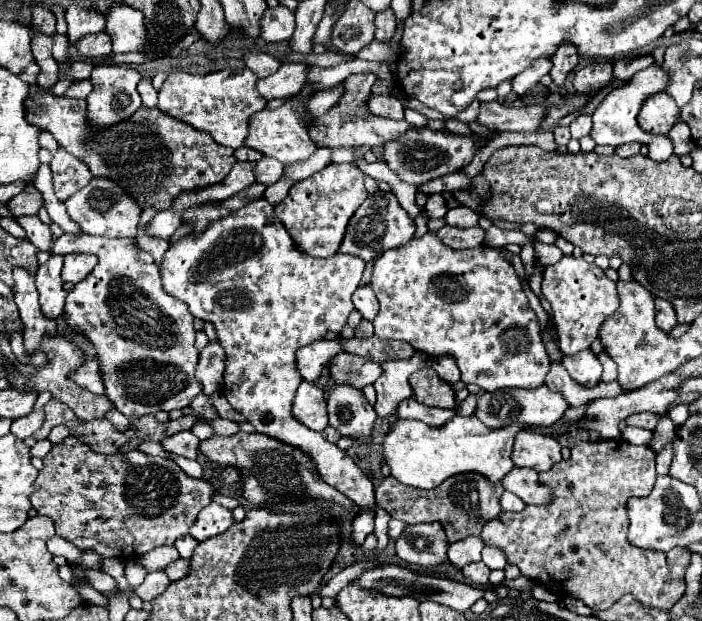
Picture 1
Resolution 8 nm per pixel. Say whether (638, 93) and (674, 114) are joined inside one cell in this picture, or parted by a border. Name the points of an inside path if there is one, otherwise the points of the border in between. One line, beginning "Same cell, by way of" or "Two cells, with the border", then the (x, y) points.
Two cells, with the border (664, 92), (651, 96), (643, 104), (638, 115), (638, 123), (643, 130), (651, 134), (668, 134)

